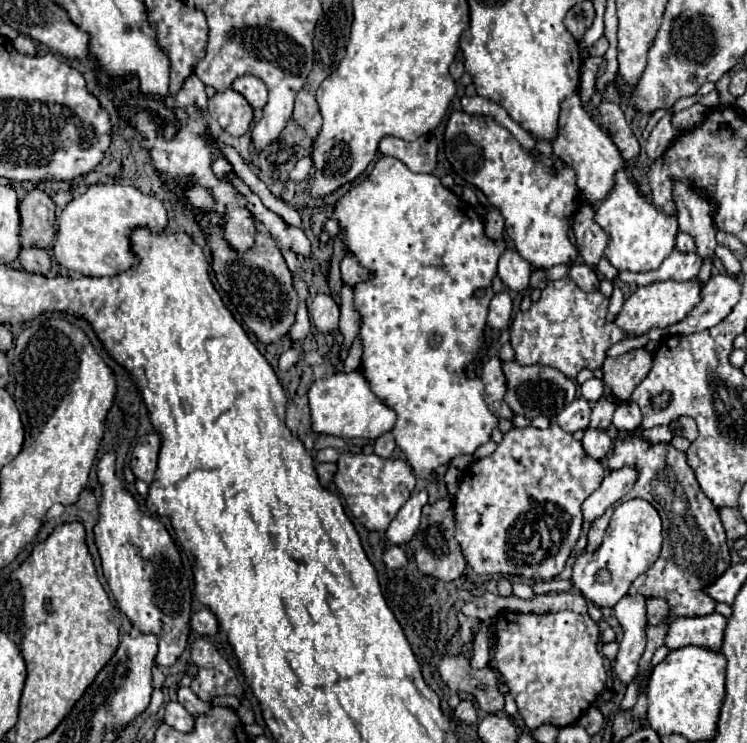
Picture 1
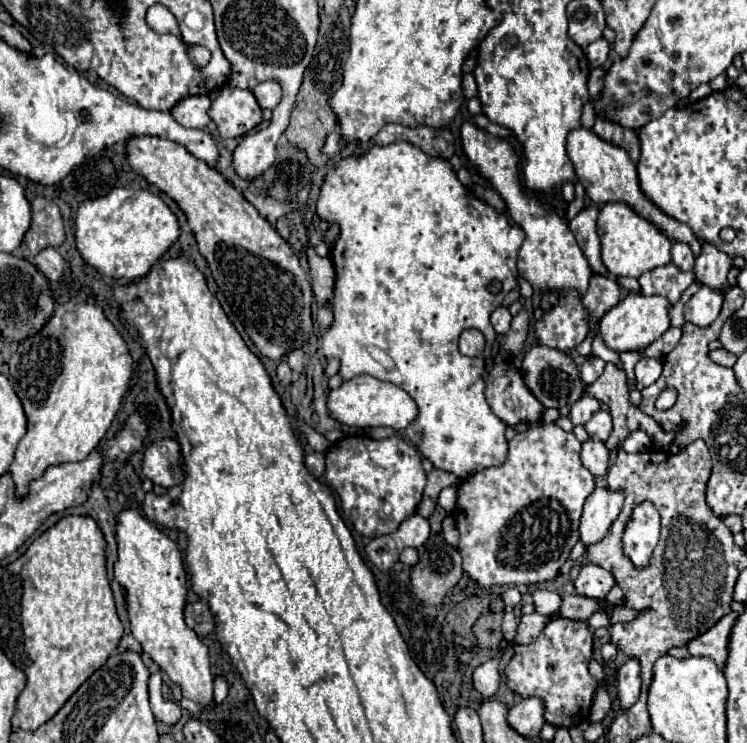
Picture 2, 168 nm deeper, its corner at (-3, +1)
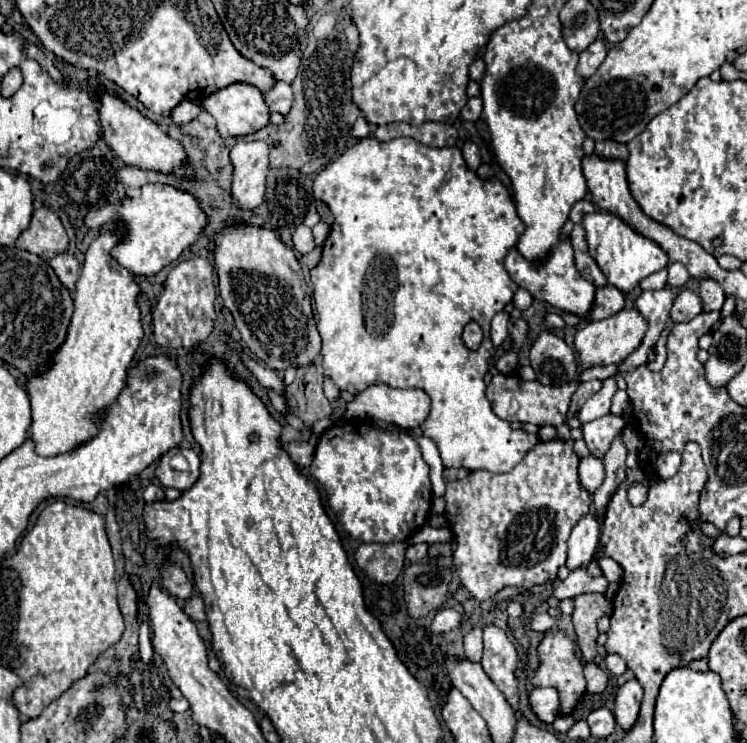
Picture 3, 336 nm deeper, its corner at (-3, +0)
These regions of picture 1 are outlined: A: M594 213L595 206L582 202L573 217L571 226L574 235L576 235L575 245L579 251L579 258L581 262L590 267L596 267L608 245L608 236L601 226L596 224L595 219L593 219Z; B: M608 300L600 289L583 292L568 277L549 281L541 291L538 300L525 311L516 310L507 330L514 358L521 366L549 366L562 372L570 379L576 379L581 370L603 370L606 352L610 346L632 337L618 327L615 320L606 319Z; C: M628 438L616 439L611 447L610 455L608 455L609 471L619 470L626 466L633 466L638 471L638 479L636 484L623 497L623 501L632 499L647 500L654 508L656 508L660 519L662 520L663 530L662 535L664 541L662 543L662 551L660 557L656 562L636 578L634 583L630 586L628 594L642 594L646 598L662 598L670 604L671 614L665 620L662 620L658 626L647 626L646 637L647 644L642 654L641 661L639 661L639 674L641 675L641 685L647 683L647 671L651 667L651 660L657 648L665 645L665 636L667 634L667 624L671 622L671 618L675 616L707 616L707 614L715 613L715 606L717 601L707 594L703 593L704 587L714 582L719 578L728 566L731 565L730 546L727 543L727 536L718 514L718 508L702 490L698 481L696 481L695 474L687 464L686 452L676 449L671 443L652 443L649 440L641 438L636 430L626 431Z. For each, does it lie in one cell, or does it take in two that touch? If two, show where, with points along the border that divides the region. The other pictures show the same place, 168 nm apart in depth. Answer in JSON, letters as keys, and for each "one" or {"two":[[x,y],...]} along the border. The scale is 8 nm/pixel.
{"A":"one","B":"one","C":"one"}

